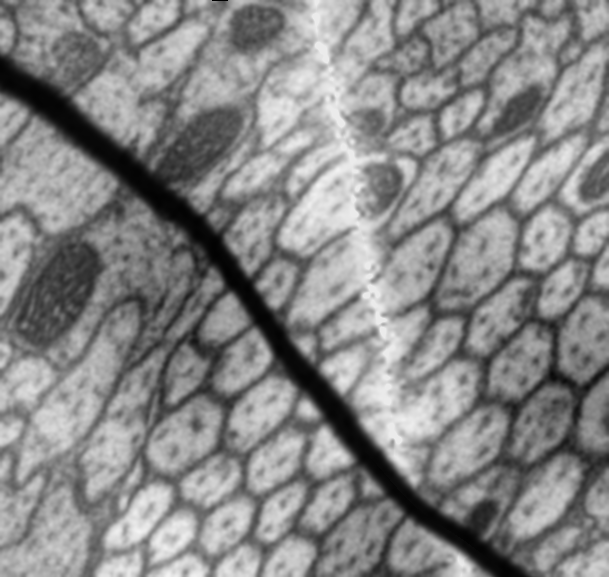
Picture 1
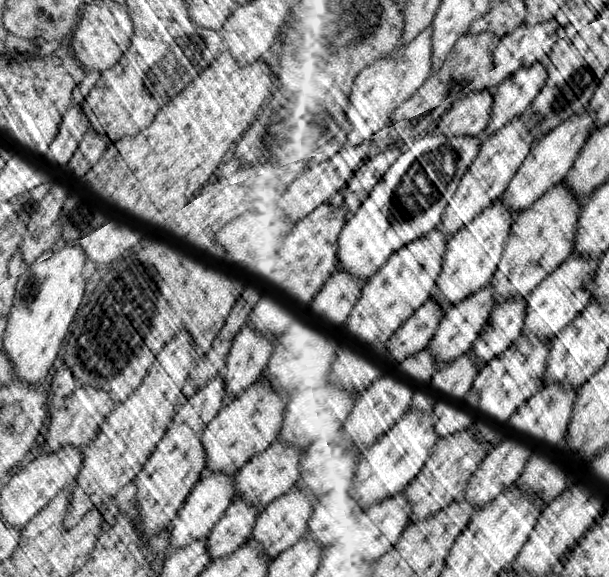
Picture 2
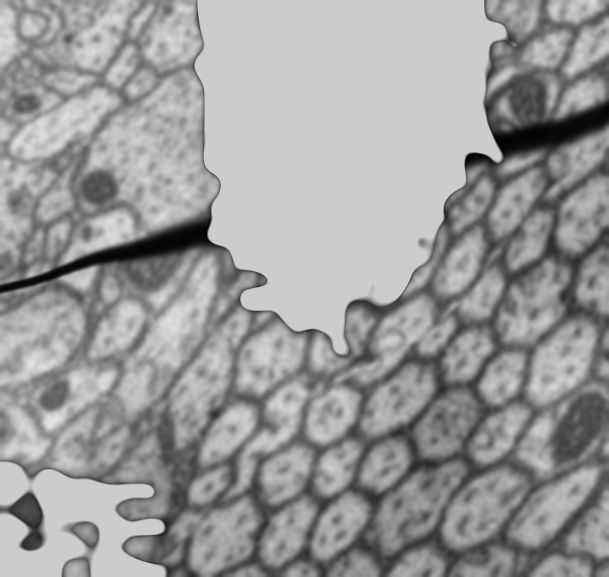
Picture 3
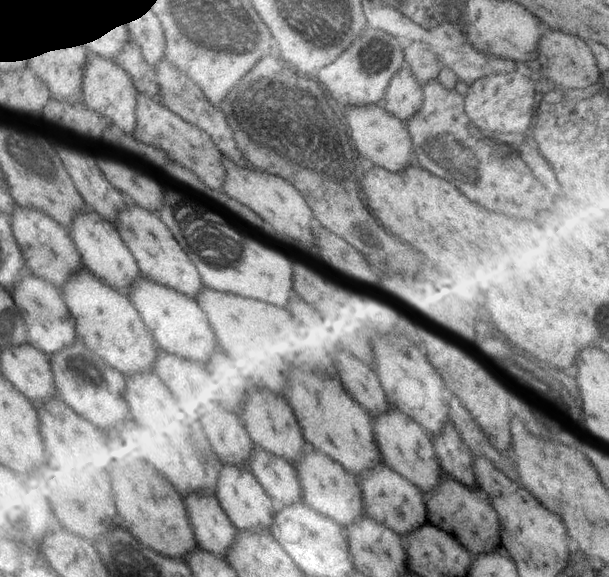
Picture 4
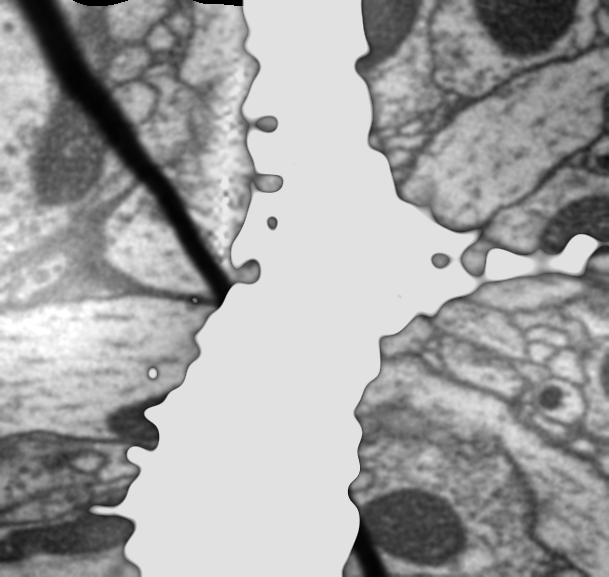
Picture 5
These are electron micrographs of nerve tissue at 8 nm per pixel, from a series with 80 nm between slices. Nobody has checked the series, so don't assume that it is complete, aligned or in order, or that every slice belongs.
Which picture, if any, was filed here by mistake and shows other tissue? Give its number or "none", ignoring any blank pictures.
5

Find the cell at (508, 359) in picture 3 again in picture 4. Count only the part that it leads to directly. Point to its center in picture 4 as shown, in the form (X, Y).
(213, 531)

